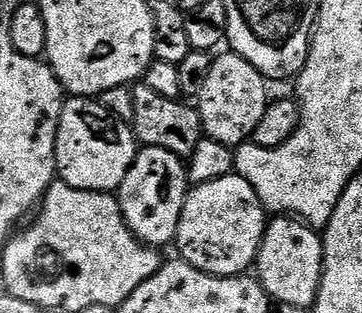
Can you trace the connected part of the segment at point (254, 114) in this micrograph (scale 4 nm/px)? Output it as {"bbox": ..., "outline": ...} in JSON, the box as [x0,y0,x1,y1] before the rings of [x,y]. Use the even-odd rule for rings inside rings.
{"bbox":[198,52,270,148],"outline":[[[231,52],[217,53],[212,60],[210,77],[206,79],[198,99],[205,135],[218,140],[218,144],[233,148],[245,145],[251,139],[254,128],[258,128],[262,121],[262,115],[266,113],[270,101],[267,85],[269,83],[258,72],[258,68],[254,68],[254,64],[242,56]]]}

